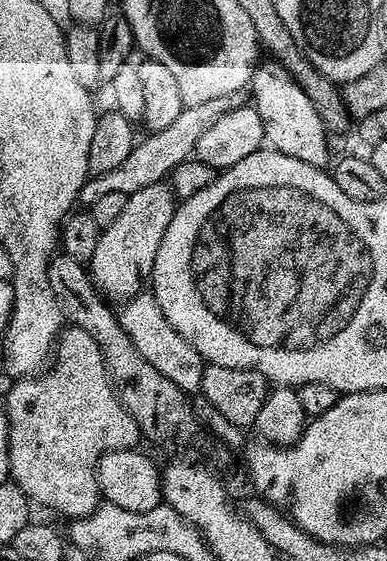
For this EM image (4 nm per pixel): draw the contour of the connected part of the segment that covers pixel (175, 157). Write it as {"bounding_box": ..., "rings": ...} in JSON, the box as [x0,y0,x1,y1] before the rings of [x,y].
{"bounding_box":[78,91,245,205],"rings":[[[234,91],[198,105],[185,105],[180,116],[172,124],[167,125],[165,129],[146,134],[144,140],[138,140],[129,157],[125,157],[125,161],[121,161],[117,169],[109,169],[109,173],[91,175],[79,191],[78,202],[90,205],[93,201],[105,197],[105,193],[125,193],[128,196],[137,193],[137,189],[145,189],[145,185],[164,182],[171,172],[177,169],[177,165],[194,156],[197,139],[210,128],[213,121],[217,121],[222,114],[242,106],[245,101],[243,97],[242,92]]]}

